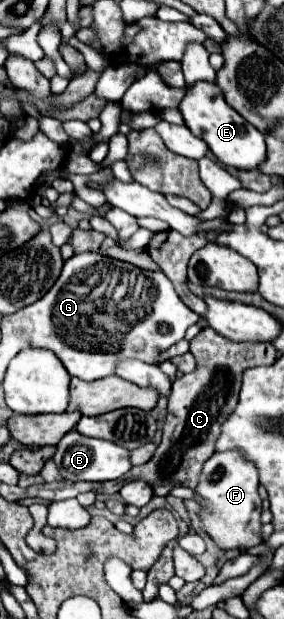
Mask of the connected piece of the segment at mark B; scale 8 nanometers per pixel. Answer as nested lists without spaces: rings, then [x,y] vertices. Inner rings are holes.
[[[79,431],[67,433],[55,447],[53,461],[67,481],[111,481],[121,479],[133,465],[129,461],[129,451],[121,445],[103,441],[103,439],[91,439],[79,435]]]

